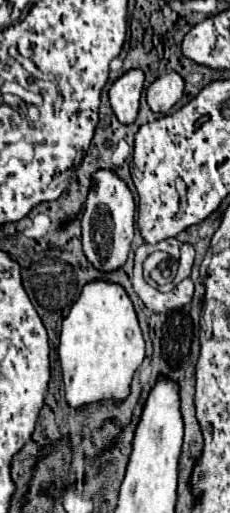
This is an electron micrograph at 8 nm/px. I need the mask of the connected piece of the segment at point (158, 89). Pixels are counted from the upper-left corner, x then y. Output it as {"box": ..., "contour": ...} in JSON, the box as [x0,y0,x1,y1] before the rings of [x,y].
{"box":[147,71,183,113],"contour":[[[169,71],[157,77],[147,89],[147,103],[155,113],[167,113],[183,95],[183,77]]]}

